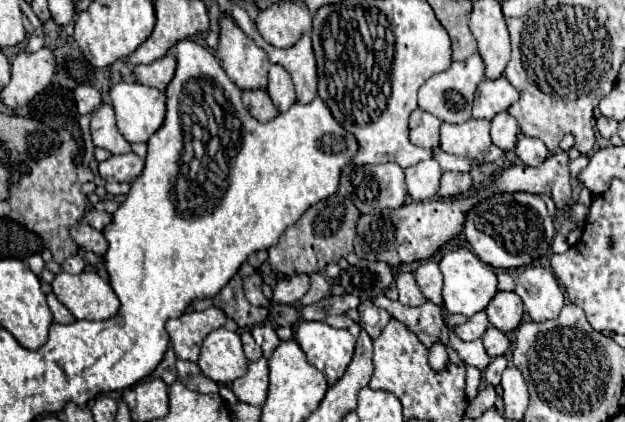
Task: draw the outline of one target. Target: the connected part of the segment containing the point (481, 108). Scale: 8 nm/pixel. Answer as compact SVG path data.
M504 76L498 80L484 80L478 84L474 96L472 118L492 120L498 112L504 112L516 100L518 100L518 92Z

